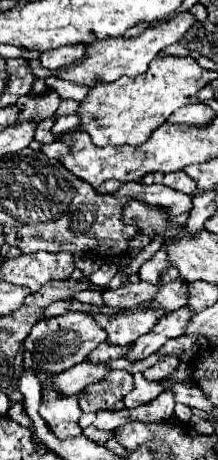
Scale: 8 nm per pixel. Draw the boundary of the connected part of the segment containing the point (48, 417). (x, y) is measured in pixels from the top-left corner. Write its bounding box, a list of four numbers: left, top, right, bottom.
[39,382,81,438]

